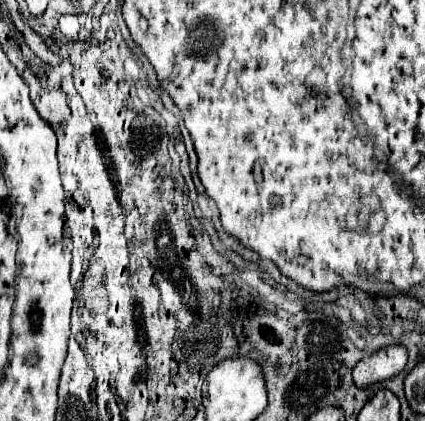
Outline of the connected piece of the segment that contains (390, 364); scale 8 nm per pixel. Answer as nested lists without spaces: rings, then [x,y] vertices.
[[[402,344],[384,346],[376,350],[372,356],[356,362],[352,370],[352,378],[358,386],[370,386],[374,382],[388,380],[398,372],[402,372],[402,368],[406,366],[406,358],[408,358],[406,346]]]

